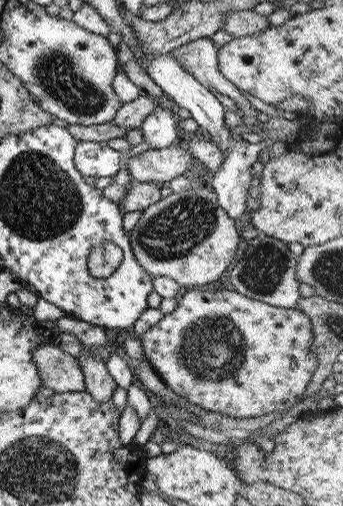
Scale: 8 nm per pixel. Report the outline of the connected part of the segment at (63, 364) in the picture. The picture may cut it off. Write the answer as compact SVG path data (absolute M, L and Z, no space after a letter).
M54 344L35 350L34 362L40 370L42 385L55 393L84 391L84 372L78 359L62 351Z

